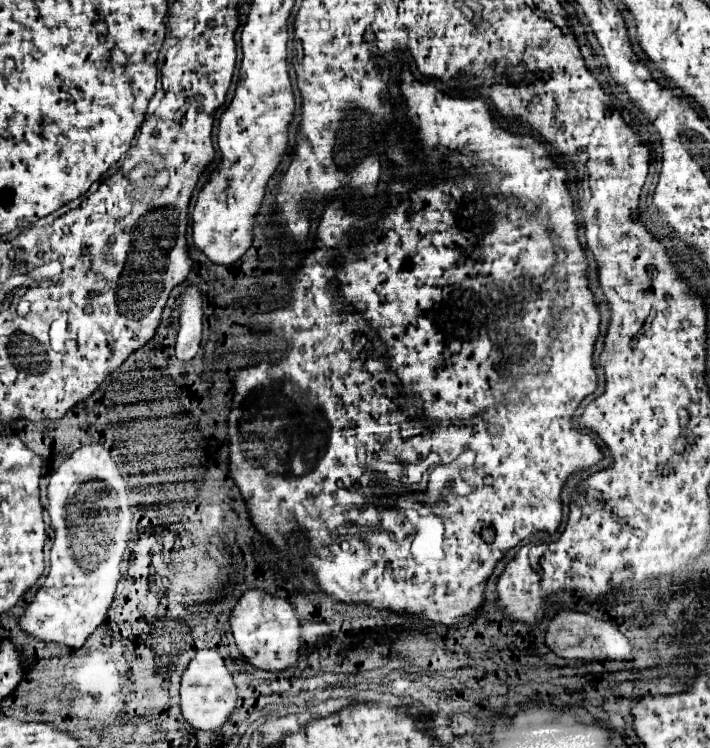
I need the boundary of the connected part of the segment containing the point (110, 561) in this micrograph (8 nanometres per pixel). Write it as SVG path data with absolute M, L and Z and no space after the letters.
M92 444L76 450L52 474L48 484L48 500L48 514L56 532L56 540L50 550L50 572L44 588L36 592L36 596L20 616L18 624L22 632L32 636L34 640L56 642L68 648L82 648L88 636L106 620L106 612L114 598L114 588L120 580L122 554L128 546L128 532L132 522L130 518L124 518L124 514L130 512L128 490L124 486L124 478L118 474L118 468L110 458L110 452L100 444Z

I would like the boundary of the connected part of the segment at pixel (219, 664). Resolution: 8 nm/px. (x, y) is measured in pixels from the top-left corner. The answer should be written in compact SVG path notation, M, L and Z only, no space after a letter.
M198 650L196 656L190 660L188 668L184 670L180 684L180 708L186 722L196 730L216 732L234 712L236 698L238 698L238 690L232 682L232 674L224 666L222 656L214 650Z

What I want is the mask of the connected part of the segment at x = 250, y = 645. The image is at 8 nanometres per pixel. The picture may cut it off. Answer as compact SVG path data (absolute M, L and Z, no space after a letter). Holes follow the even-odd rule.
M254 588L241 595L237 604L230 612L230 630L236 640L236 646L240 654L258 670L268 672L283 671L297 662L301 635L301 624L296 618L296 610L290 606L290 602L276 601L269 604L269 594L264 590ZM283 661L283 665L278 665Z

